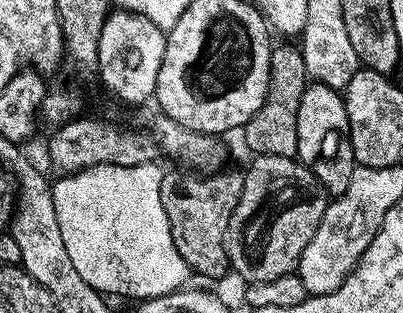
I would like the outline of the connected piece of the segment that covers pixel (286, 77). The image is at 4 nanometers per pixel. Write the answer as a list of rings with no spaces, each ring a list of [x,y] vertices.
[[[297,46],[270,49],[270,88],[264,105],[246,122],[246,147],[255,156],[295,158],[298,153],[296,137],[296,113],[300,113],[300,97],[304,97],[308,86],[304,57]]]

